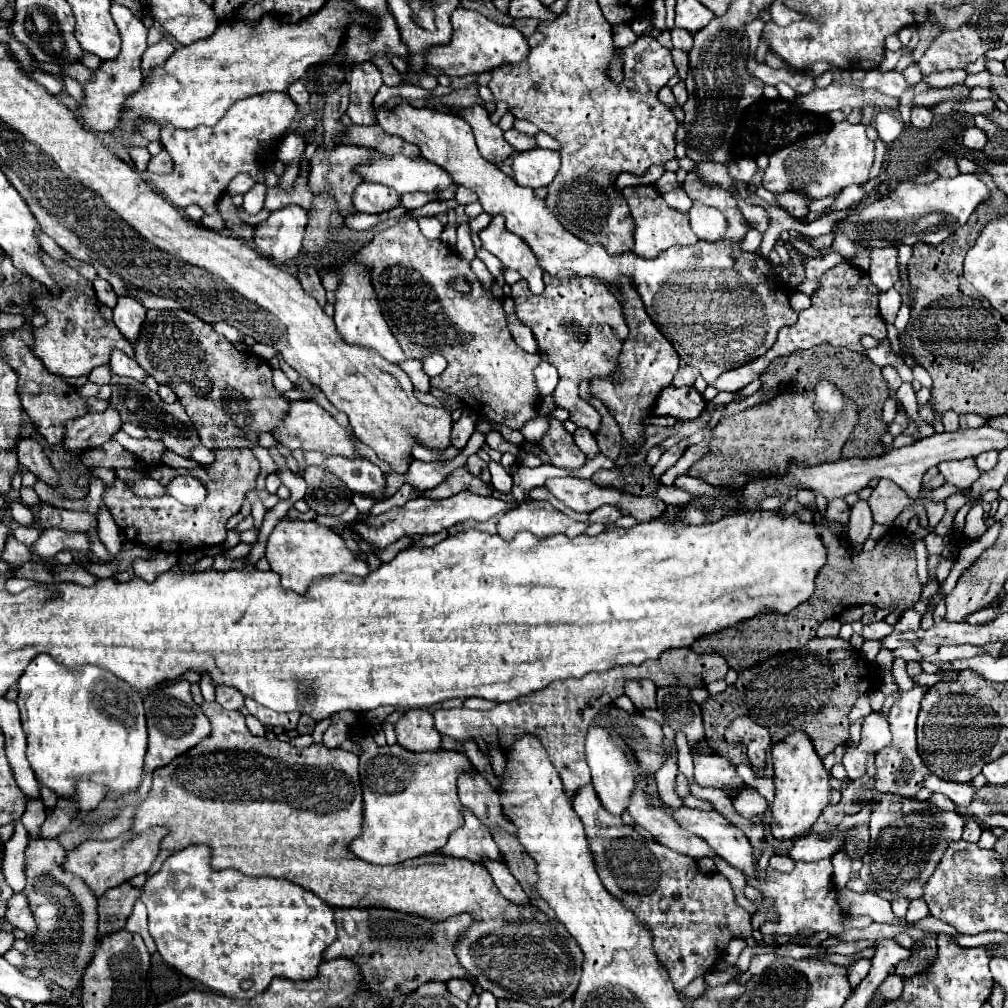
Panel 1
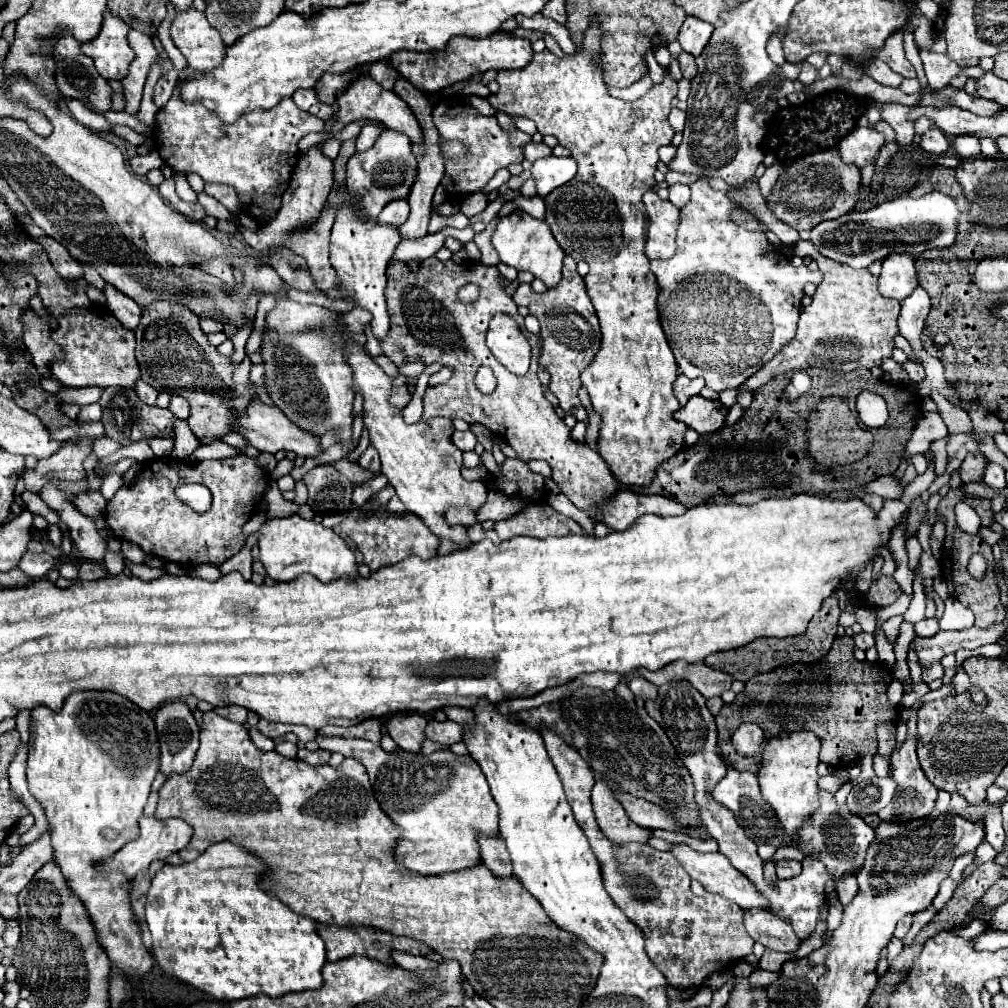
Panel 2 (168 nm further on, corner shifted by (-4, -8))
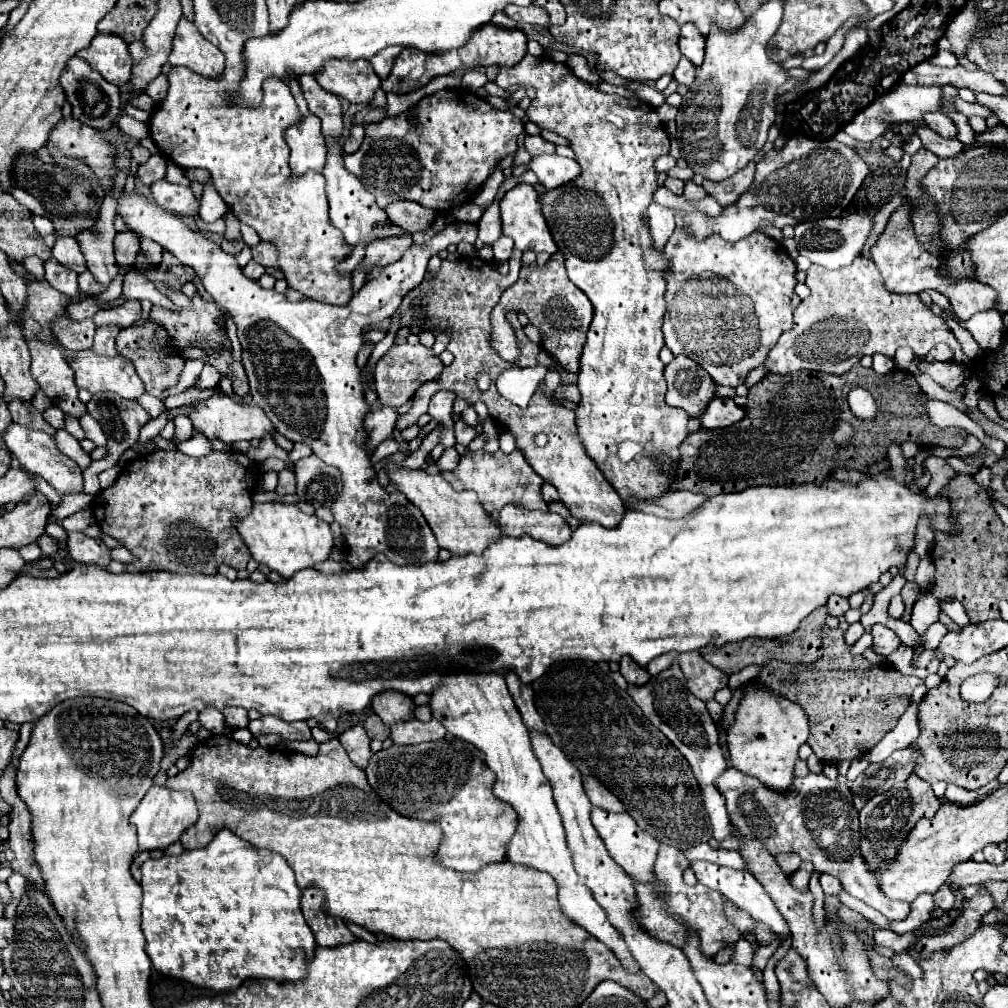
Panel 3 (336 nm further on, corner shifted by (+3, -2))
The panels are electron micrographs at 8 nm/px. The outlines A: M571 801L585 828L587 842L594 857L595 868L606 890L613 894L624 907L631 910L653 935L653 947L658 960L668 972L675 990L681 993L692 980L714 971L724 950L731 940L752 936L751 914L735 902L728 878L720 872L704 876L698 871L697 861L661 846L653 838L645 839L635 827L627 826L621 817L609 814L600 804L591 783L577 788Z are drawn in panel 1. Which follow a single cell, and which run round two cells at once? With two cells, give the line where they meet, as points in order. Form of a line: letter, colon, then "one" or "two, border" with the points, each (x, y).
A: one

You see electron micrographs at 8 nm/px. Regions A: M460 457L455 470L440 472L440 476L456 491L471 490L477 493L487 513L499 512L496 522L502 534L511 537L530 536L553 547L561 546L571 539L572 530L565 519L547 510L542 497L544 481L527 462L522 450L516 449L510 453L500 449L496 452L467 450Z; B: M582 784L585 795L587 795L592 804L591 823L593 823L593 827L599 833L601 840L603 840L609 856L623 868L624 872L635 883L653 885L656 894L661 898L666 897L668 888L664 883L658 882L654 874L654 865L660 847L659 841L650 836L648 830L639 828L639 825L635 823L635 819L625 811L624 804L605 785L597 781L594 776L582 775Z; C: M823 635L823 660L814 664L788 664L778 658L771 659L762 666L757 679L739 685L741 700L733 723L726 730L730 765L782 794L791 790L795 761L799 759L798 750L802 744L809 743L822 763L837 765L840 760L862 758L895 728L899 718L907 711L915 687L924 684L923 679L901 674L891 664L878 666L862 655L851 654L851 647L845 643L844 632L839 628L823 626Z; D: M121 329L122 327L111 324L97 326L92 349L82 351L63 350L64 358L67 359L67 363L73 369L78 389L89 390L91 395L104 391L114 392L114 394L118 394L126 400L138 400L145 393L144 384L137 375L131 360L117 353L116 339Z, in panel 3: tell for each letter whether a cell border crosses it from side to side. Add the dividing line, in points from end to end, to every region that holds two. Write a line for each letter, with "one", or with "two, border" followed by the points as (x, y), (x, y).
A: two, border (498, 511), (508, 503), (527, 509), (547, 511)
B: two, border (592, 807), (601, 807), (606, 811), (614, 812), (625, 811)
C: two, border (754, 680), (773, 688), (796, 703), (804, 711), (807, 716), (809, 731), (808, 742)
D: two, border (91, 349), (101, 355), (118, 355)

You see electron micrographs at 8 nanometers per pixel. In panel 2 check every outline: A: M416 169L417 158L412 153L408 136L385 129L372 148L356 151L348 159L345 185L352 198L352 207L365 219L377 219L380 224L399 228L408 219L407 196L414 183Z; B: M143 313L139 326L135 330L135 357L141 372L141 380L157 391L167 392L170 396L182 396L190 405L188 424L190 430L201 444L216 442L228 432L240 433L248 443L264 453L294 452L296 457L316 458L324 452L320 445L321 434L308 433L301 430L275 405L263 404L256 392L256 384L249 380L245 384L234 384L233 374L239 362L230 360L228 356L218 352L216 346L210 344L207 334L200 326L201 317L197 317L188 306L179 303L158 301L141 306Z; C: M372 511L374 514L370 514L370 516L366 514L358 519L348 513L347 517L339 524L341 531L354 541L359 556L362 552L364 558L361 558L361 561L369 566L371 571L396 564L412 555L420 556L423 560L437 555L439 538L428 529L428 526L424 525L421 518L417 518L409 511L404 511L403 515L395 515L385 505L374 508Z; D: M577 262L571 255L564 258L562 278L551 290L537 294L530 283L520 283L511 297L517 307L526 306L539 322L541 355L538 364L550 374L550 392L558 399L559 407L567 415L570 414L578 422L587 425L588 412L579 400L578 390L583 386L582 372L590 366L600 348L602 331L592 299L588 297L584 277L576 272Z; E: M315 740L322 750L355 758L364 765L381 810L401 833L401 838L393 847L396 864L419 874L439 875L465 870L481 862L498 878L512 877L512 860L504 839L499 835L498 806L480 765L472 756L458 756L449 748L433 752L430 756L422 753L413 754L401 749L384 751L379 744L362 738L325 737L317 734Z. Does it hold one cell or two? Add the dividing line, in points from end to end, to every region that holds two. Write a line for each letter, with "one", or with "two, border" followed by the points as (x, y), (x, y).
A: two, border (406, 199), (404, 197), (397, 197), (388, 201), (377, 214), (377, 218)
B: two, border (259, 401), (254, 401), (245, 413), (233, 423), (235, 430)
C: one
D: one
E: two, border (498, 834), (485, 834), (480, 831), (476, 835), (480, 861)

